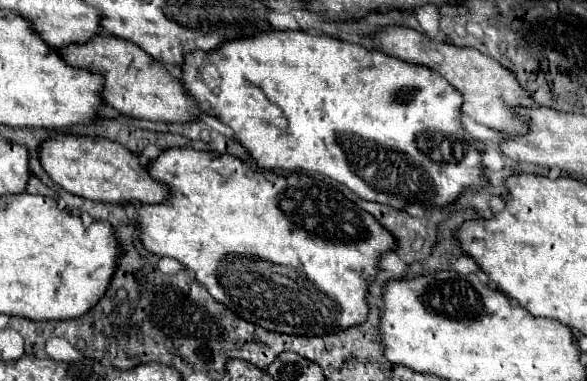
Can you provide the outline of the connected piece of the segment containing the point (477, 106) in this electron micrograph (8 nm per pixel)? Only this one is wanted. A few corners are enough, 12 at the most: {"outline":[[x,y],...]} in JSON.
{"outline":[[409,27],[375,33],[379,51],[441,73],[463,113],[507,135],[531,93],[477,49],[435,43]]}

